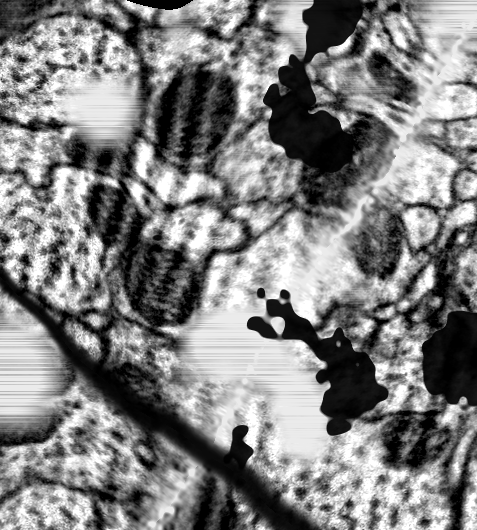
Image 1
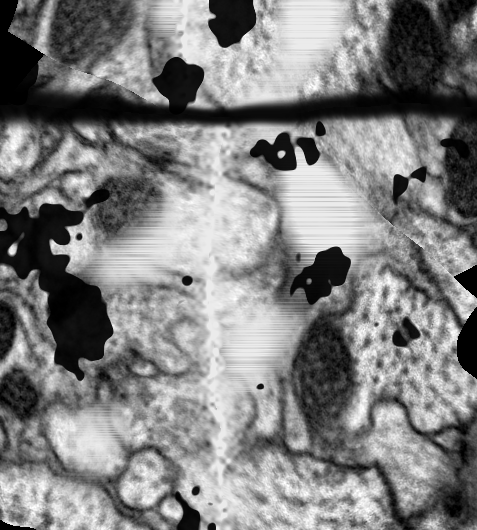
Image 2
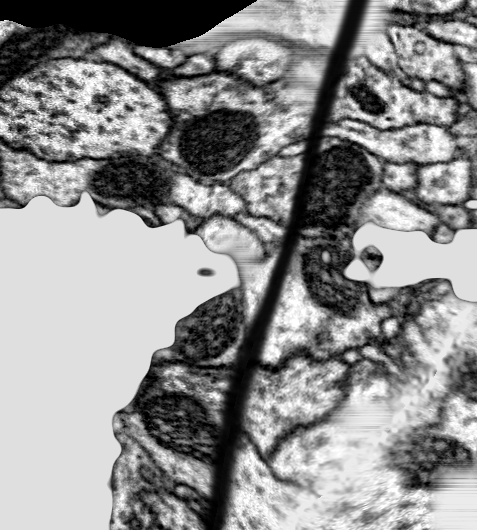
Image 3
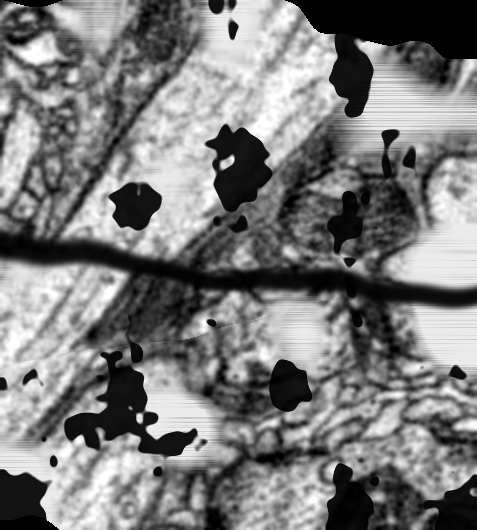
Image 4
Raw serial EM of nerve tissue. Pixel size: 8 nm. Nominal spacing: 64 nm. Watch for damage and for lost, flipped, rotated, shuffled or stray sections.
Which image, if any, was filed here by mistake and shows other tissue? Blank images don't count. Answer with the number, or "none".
4

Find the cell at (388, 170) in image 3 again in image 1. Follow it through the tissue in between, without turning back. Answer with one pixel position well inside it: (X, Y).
(435, 130)

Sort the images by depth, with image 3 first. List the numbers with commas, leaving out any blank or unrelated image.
3, 1, 2

